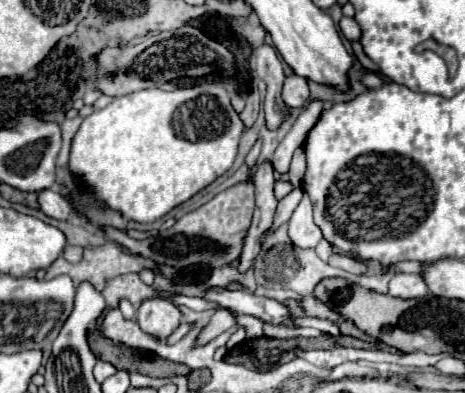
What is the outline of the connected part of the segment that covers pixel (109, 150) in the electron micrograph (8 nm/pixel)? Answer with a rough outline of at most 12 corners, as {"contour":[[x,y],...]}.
{"contour":[[218,80],[82,120],[70,168],[156,222],[228,172],[244,124]]}

